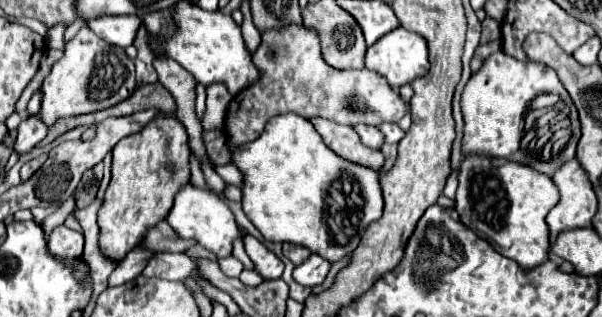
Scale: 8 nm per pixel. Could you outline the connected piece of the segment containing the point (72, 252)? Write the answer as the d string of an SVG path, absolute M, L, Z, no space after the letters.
M58 225L50 233L48 249L58 257L80 257L84 249L84 235L80 231Z

